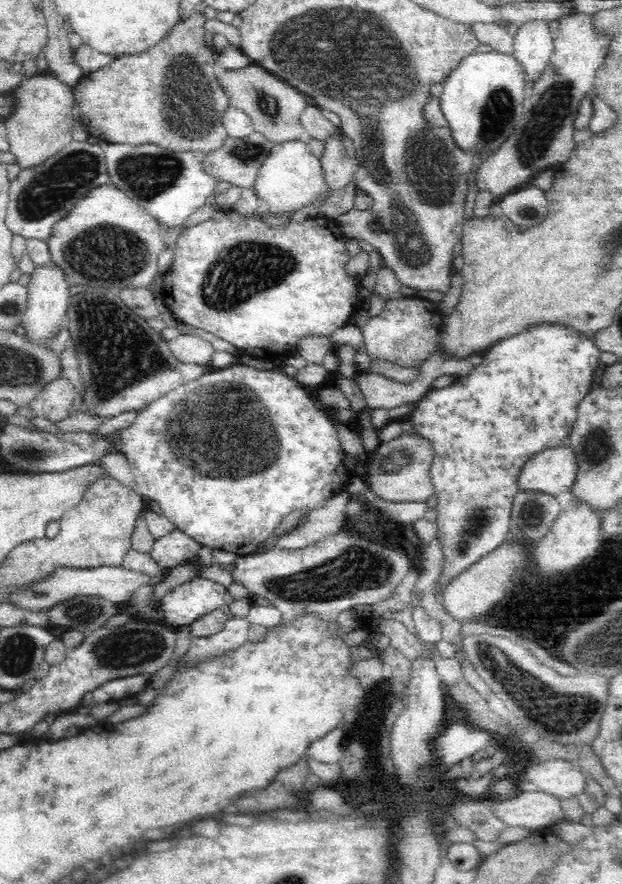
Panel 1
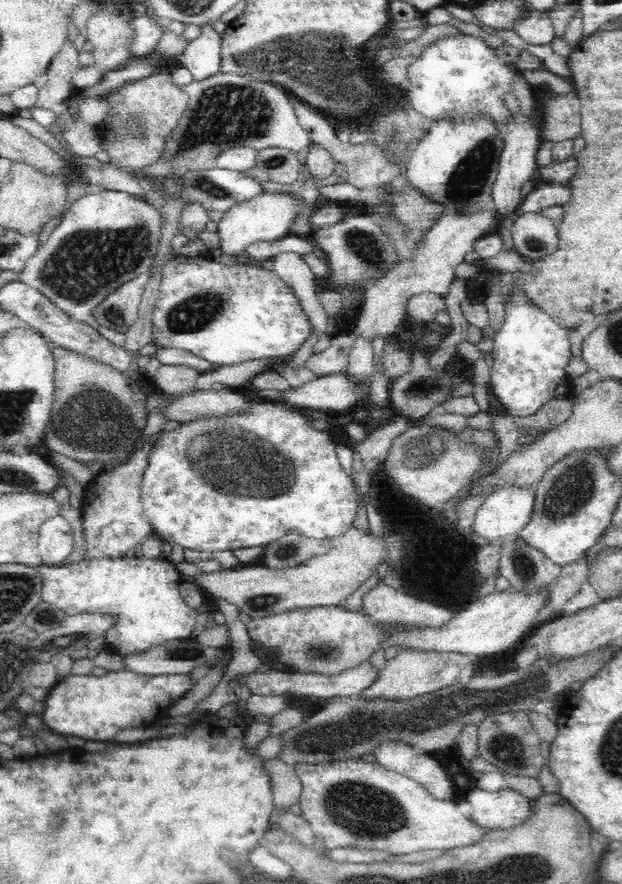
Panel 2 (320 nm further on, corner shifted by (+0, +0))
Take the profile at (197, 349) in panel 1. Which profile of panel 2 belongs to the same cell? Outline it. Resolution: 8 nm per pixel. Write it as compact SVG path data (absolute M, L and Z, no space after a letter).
M161 364L154 378L154 384L169 394L180 394L195 386L199 374L188 366Z

